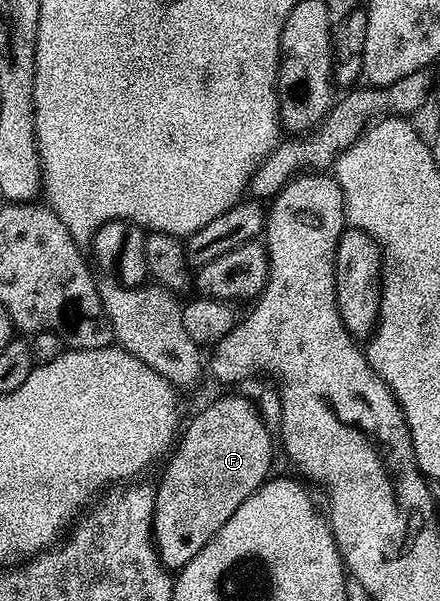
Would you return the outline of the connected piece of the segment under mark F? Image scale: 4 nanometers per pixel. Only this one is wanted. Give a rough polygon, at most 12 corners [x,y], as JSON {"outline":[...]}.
{"outline":[[243,396],[186,421],[151,535],[178,570],[272,475]]}

